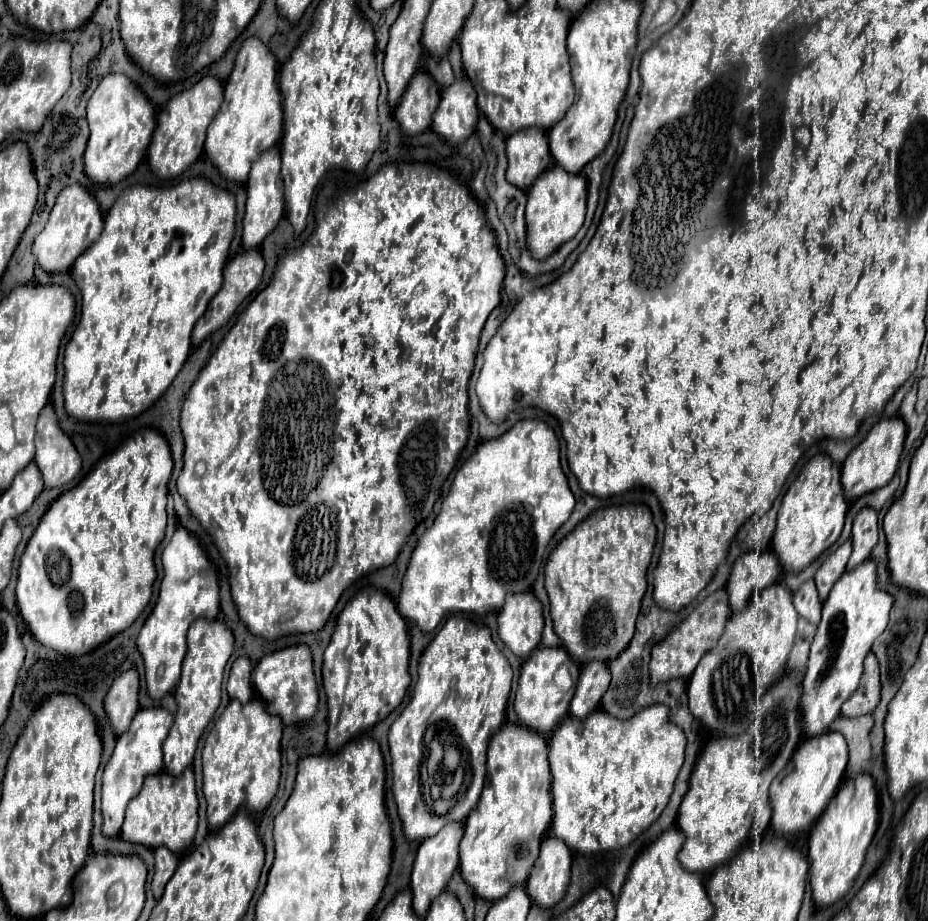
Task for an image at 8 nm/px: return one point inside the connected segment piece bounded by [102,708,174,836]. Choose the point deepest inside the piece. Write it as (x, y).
(138, 753)

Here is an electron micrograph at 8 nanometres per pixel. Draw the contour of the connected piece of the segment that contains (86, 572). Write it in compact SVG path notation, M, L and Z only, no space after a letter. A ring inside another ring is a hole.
M144 428L122 448L100 459L80 484L64 492L42 516L20 558L16 604L32 636L46 648L66 656L82 656L126 630L148 606L158 574L154 552L166 530L170 474L172 456L166 438L152 428Z

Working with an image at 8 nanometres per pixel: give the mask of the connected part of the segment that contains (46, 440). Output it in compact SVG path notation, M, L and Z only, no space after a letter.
M46 404L36 424L36 456L44 488L60 488L68 484L82 466L80 454L76 452L70 438L60 430L52 404Z

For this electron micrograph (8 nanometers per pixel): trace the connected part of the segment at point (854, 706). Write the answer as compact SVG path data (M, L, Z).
M870 652L864 660L864 674L858 690L842 704L842 716L856 718L870 714L880 698L880 668L876 656Z

